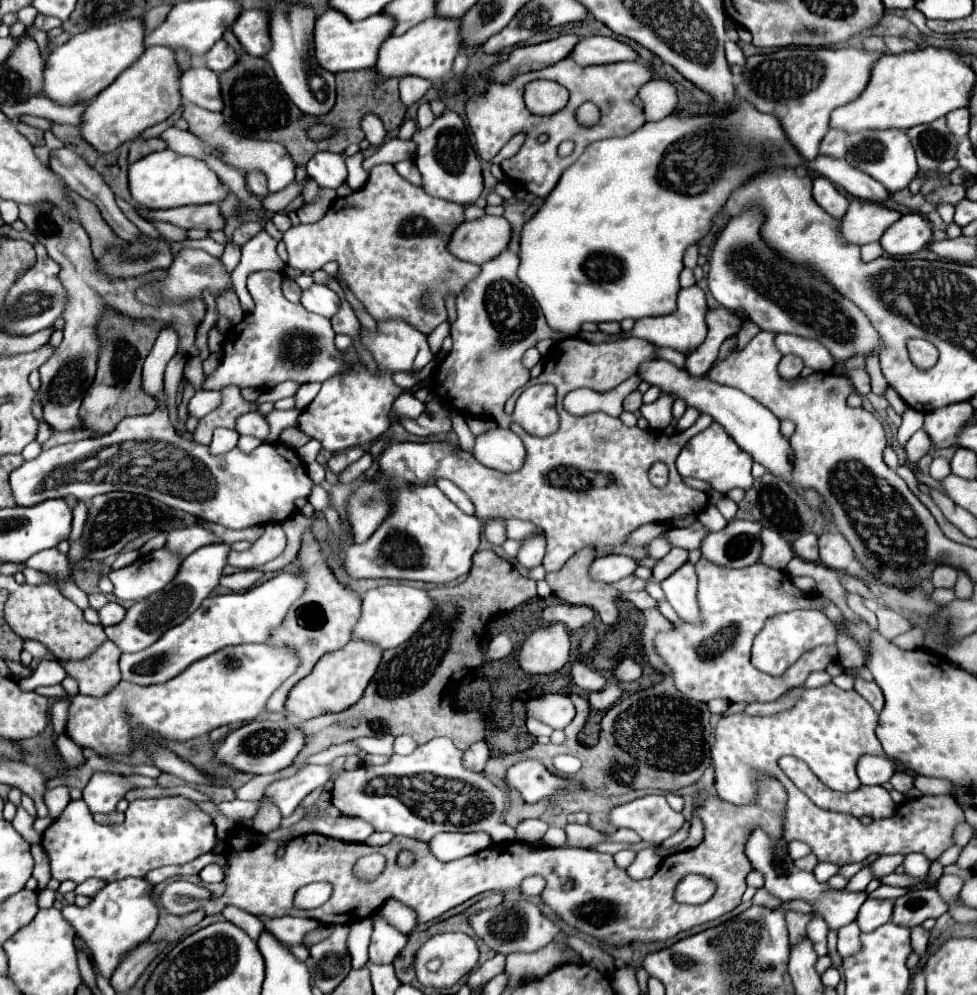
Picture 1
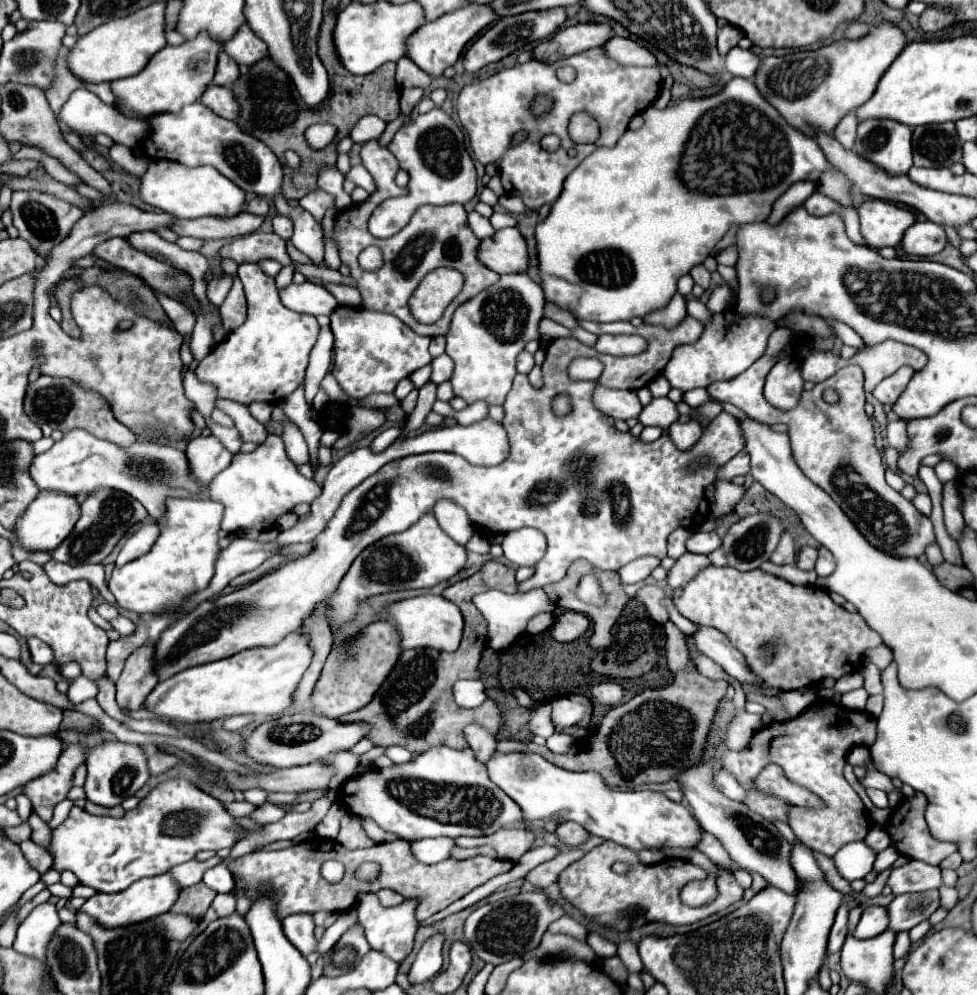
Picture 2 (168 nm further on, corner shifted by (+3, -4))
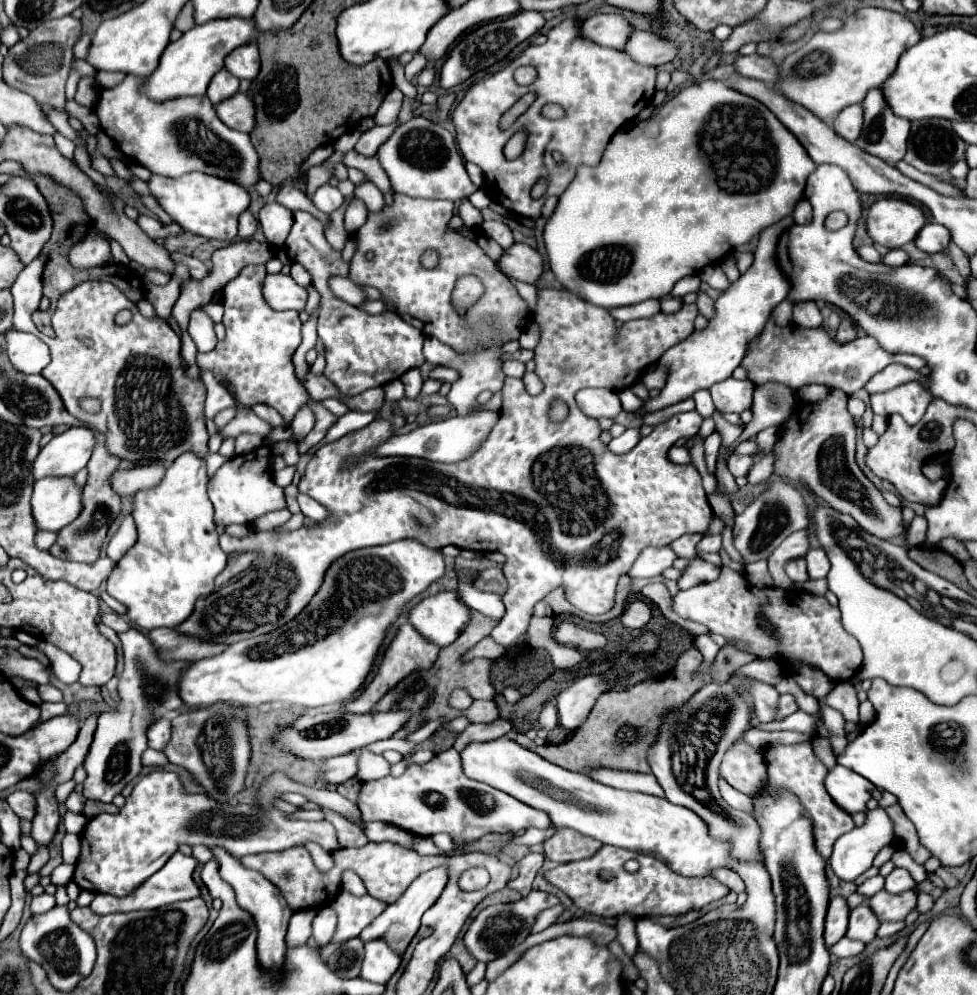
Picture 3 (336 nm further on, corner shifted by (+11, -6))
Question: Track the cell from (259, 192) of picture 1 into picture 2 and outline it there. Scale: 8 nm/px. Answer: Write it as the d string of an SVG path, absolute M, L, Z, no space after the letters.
M254 197L254 199L246 205L246 211L248 211L248 213L254 213L254 215L266 215L268 209L270 209L270 205L268 205L268 201L262 199L262 197Z

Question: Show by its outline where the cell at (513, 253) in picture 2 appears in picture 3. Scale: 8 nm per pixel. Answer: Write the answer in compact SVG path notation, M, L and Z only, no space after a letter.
M516 243L512 245L512 249L504 251L502 259L498 261L498 269L518 281L534 285L542 275L544 259L536 249Z

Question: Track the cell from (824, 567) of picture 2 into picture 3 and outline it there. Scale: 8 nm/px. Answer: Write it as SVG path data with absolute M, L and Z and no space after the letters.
M810 549L804 559L808 563L808 575L810 575L810 579L822 579L822 577L828 575L830 561L828 561L824 549Z

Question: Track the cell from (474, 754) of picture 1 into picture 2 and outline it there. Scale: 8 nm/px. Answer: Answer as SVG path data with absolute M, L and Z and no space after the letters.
M468 725L464 729L464 735L466 735L466 741L468 741L470 749L474 751L476 759L480 763L486 763L492 757L492 751L496 749L494 735L488 729L480 727L480 725Z

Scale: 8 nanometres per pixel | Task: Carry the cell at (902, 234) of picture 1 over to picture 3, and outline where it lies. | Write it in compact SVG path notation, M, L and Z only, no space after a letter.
M928 223L916 237L916 245L918 249L926 251L926 253L940 253L948 247L952 235L944 225L938 223Z

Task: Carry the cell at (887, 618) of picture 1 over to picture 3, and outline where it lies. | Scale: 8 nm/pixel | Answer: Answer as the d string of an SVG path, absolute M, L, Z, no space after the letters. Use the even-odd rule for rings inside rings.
M722 567L718 581L700 583L692 589L678 591L678 595L674 597L674 609L684 619L704 623L710 629L710 633L722 633L728 639L736 639L740 643L740 645L736 645L738 649L756 653L756 657L772 657L772 659L778 659L786 665L792 665L792 663L816 665L834 681L850 681L858 673L858 669L862 667L860 643L856 641L856 637L852 637L850 633L844 631L842 621L840 621L840 609L832 607L826 597L818 597L818 595L812 595L806 591L790 593L790 591L776 589L776 587L758 589L758 587L752 587L744 575L738 575L736 571ZM760 615L766 615L770 619L770 625L774 627L772 633L766 633L764 629L758 627Z

